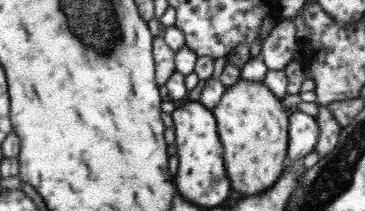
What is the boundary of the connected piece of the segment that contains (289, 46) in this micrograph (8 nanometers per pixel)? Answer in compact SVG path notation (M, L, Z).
M285 18L279 21L269 36L262 43L260 58L268 70L286 70L293 67L293 49L298 45L297 27L293 18Z

